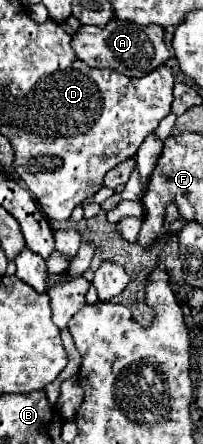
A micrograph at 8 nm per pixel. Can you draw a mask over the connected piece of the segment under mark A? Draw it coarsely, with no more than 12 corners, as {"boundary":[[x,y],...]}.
{"boundary":[[80,26],[72,48],[90,68],[140,78],[170,52],[162,26]]}

